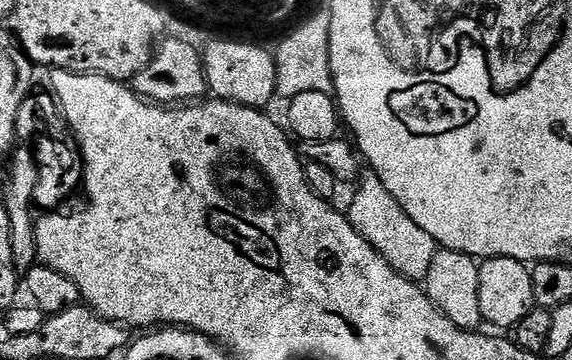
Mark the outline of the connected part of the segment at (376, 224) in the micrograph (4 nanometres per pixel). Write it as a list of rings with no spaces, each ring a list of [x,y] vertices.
[[[373,173],[364,174],[355,189],[355,200],[351,203],[349,218],[357,233],[361,233],[361,237],[365,237],[365,241],[369,241],[369,245],[373,245],[373,249],[377,249],[377,253],[381,253],[381,257],[385,257],[385,261],[393,265],[398,275],[416,281],[426,280],[429,265],[433,265],[437,250],[435,239],[429,237],[429,233],[425,233],[425,229],[421,229],[421,225],[417,225],[417,221],[413,221],[409,213],[405,213],[405,209],[401,209],[389,189],[385,189],[385,185],[381,185],[381,181]]]

